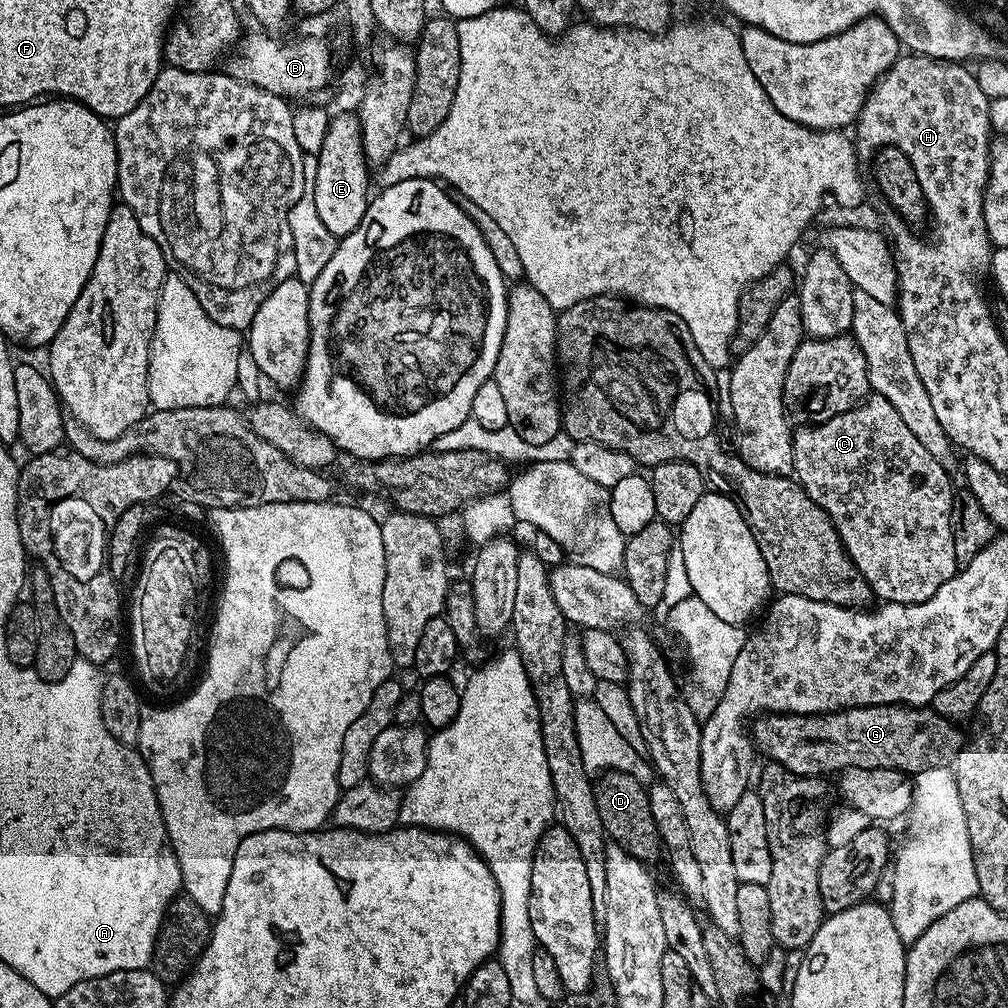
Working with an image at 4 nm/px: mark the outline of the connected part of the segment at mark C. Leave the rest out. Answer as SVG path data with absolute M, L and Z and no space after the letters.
M872 394L858 407L852 408L846 414L838 414L830 418L825 424L797 427L792 438L792 445L794 446L792 471L795 479L806 490L808 497L818 506L822 506L822 510L826 510L826 514L838 530L841 542L844 543L845 552L848 553L848 557L852 559L857 570L866 578L875 597L889 604L921 604L934 594L938 594L938 586L942 586L951 576L956 575L958 553L954 546L954 534L952 533L952 498L954 495L952 480L948 477L948 472L944 469L945 465L941 460L934 458L934 454L930 454L930 450L926 450L926 446L922 446L922 442L914 438L914 434L910 434L906 422L902 422L902 414L898 414L898 410L894 410L894 406L886 402L886 398Z

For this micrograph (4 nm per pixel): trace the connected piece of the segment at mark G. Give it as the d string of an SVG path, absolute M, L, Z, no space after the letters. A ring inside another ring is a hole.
M879 704L869 708L845 708L823 714L760 714L751 721L750 735L755 747L775 762L805 778L824 778L827 772L839 774L845 768L896 768L905 774L951 765L965 742L955 723L924 706Z

